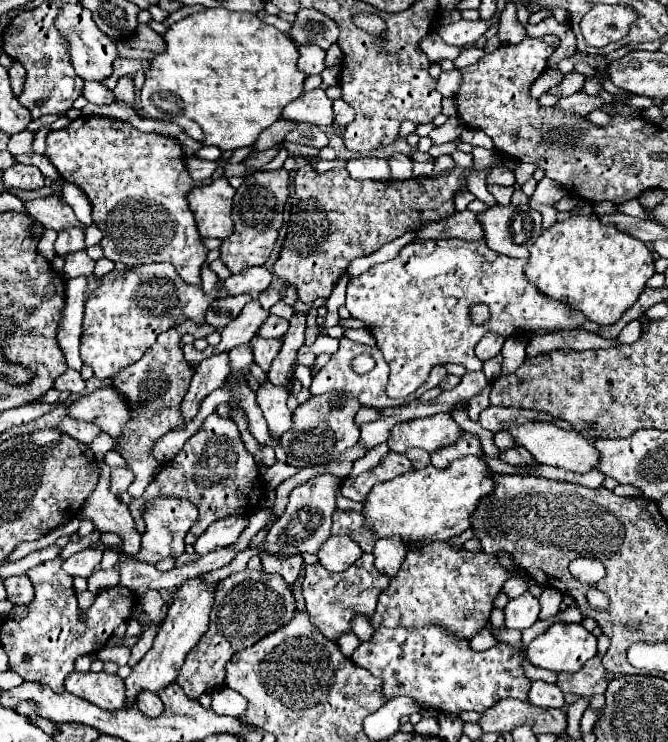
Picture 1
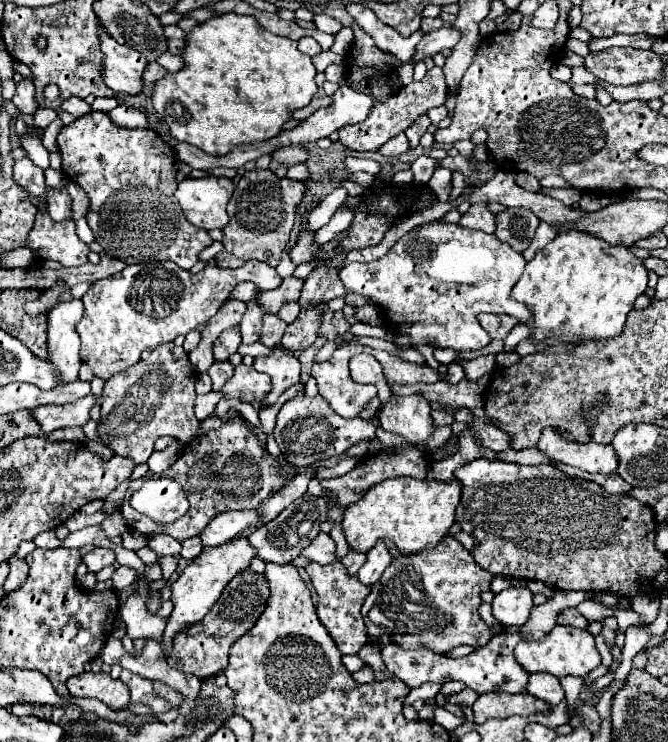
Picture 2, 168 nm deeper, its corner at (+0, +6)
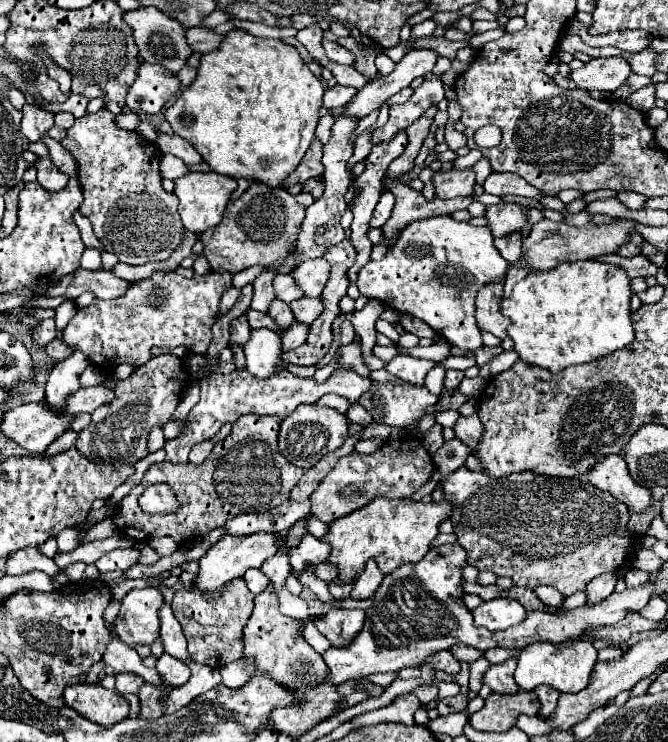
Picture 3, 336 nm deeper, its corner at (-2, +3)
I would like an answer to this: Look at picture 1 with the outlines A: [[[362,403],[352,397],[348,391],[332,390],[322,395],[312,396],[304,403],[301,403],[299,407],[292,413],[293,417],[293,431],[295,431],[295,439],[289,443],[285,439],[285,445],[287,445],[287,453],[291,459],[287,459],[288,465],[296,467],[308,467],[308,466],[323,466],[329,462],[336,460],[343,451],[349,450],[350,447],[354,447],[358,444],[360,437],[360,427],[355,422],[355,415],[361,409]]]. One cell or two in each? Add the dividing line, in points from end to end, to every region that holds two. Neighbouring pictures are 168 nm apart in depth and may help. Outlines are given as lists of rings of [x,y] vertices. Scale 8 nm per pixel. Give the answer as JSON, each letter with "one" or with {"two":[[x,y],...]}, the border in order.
{"A":"one"}

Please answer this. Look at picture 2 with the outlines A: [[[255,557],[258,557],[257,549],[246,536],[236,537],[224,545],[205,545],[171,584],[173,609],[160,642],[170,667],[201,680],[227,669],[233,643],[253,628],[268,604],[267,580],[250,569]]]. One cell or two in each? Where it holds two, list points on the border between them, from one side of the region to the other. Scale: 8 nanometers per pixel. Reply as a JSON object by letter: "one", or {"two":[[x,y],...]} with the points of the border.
{"A":{"two":[[249,568],[239,572],[224,587],[204,616],[175,634],[172,646],[165,657]]}}

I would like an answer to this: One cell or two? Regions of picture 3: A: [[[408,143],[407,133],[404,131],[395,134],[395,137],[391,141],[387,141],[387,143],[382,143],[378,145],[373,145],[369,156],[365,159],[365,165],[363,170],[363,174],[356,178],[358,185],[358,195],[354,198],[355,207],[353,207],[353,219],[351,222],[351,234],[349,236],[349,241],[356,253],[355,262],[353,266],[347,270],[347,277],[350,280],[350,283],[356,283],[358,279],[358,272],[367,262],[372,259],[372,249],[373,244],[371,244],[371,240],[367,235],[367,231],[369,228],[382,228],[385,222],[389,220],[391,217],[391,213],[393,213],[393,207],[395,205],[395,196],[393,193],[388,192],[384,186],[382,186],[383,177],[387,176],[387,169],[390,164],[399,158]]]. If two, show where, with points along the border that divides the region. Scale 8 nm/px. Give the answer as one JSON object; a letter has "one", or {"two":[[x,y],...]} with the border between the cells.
{"A":{"two":[[385,188],[381,192],[368,219],[370,226]]}}

